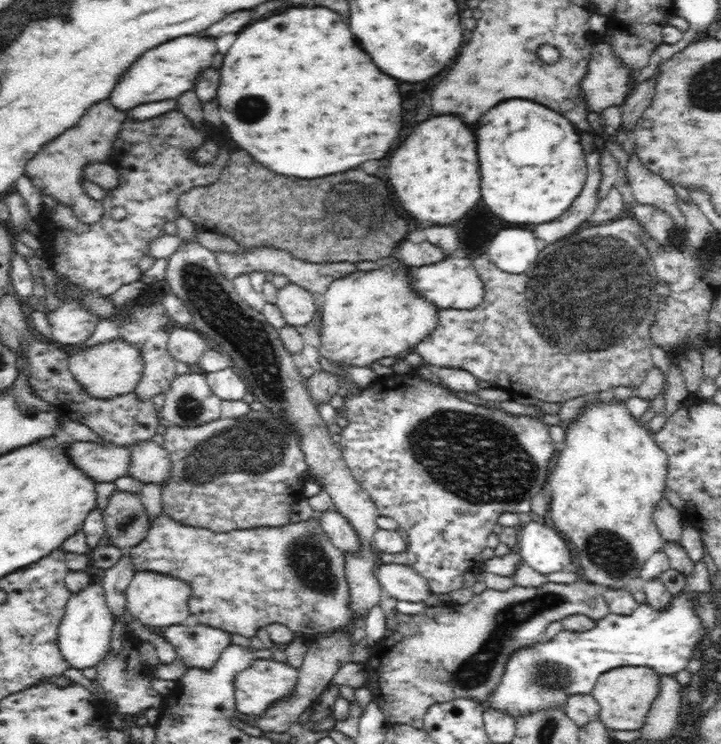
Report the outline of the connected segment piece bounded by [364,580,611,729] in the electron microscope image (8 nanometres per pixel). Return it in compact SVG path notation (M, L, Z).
M578 580L573 584L554 584L554 582L548 582L539 588L524 588L522 586L514 586L506 591L500 590L484 590L482 594L474 595L474 598L470 599L470 602L466 604L446 604L442 607L428 607L425 612L416 615L404 615L398 613L396 628L387 629L384 635L384 639L380 641L374 648L372 648L370 659L364 663L364 669L366 671L366 688L376 696L378 692L378 706L381 708L386 721L390 725L394 724L406 724L414 728L423 728L424 716L428 712L428 708L434 703L448 702L457 698L465 698L476 700L476 703L481 703L487 696L491 695L491 692L500 684L500 679L504 674L504 669L508 659L512 658L512 654L516 653L516 650L520 648L526 648L541 642L543 634L547 629L547 626L552 622L558 622L566 617L573 615L582 615L592 617L595 621L602 617L608 616L610 613L608 604L603 598L604 589L600 585L586 582L586 580Z

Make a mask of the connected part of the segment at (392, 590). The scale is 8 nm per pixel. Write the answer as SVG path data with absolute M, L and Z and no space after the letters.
M378 562L375 578L385 596L404 602L425 602L432 595L428 581L411 564Z

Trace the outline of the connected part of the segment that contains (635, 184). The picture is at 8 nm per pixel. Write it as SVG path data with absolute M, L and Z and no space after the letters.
M635 152L632 153L632 156L630 156L630 162L628 162L627 182L630 185L636 202L640 204L652 204L658 209L666 211L672 217L675 231L684 230L686 226L686 219L678 207L676 192L660 175L657 175L646 168L645 165L638 159Z

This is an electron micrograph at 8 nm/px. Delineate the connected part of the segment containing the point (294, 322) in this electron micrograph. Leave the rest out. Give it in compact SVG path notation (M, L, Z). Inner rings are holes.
M288 283L277 290L275 304L286 324L297 328L313 320L319 300L300 285Z

